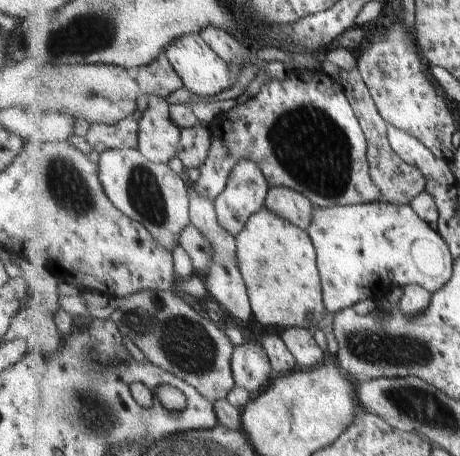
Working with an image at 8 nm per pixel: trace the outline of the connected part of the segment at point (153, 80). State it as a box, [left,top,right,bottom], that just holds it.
[136,53,184,98]

